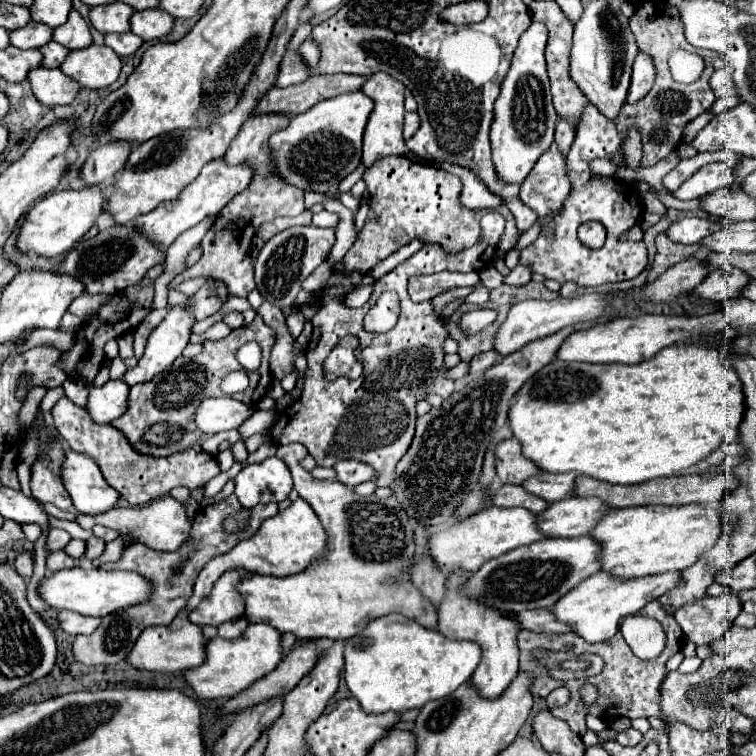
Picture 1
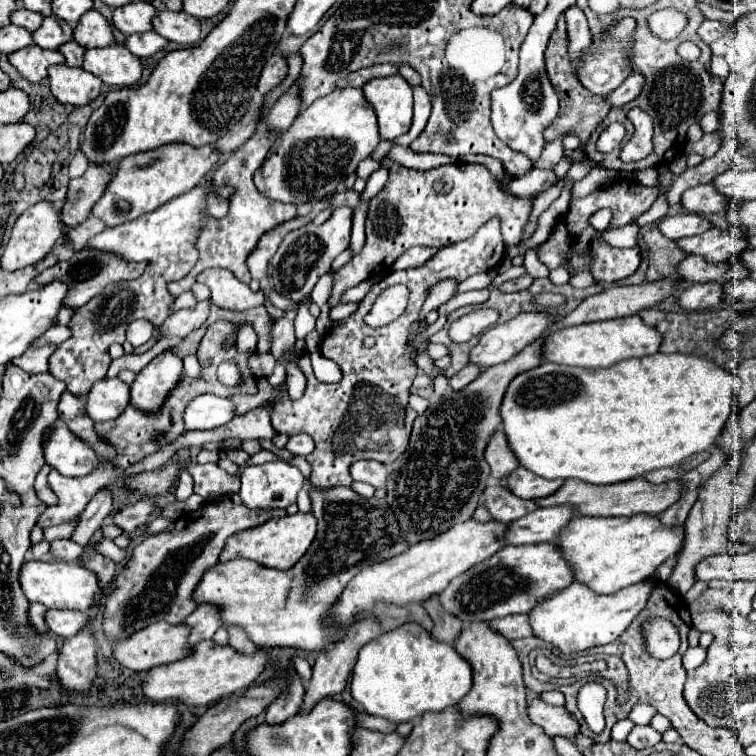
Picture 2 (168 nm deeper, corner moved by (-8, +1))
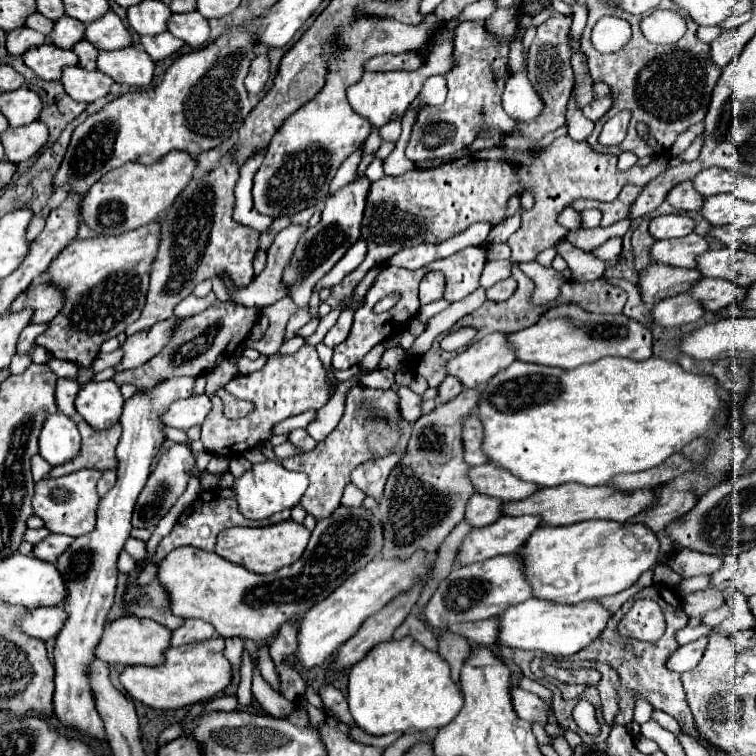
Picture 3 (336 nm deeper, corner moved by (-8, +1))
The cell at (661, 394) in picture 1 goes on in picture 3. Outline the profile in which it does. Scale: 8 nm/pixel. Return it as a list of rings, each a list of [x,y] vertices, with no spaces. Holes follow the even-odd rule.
[[[604,357],[576,369],[514,361],[482,387],[476,415],[484,425],[482,451],[494,465],[540,487],[554,487],[568,481],[592,487],[604,485],[618,473],[646,471],[664,463],[692,439],[706,433],[720,407],[722,399],[716,379],[708,375],[686,373],[678,363],[660,357],[646,361]]]

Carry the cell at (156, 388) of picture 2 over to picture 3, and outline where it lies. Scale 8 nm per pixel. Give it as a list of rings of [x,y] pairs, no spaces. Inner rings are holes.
[[[180,377],[180,379],[166,379],[158,383],[154,389],[140,391],[132,399],[124,403],[124,413],[120,419],[122,437],[116,447],[118,457],[118,479],[114,487],[100,499],[96,511],[96,529],[86,537],[76,537],[72,547],[60,555],[56,561],[56,569],[60,571],[66,587],[68,597],[62,603],[66,611],[64,627],[60,629],[54,645],[54,667],[56,667],[56,691],[54,691],[54,713],[64,727],[74,727],[80,733],[96,741],[104,741],[104,725],[98,717],[96,703],[92,697],[92,689],[88,683],[88,663],[94,659],[94,649],[102,637],[106,615],[114,603],[116,593],[116,561],[120,551],[124,549],[126,539],[130,537],[130,517],[136,505],[136,499],[150,475],[150,465],[156,453],[164,443],[162,433],[162,411],[168,409],[170,403],[176,399],[184,399],[194,395],[194,377]]]

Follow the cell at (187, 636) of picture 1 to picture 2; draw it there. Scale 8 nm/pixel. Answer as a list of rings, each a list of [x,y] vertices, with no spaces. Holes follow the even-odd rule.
[[[152,623],[144,631],[138,631],[132,637],[118,643],[114,647],[114,657],[124,667],[128,667],[128,669],[132,669],[136,673],[150,671],[152,667],[166,665],[166,663],[172,663],[176,659],[184,659],[184,655],[188,655],[188,651],[192,651],[192,645],[188,643],[188,635],[190,635],[190,631],[188,631],[188,625],[184,625],[184,623],[178,623],[178,625]]]

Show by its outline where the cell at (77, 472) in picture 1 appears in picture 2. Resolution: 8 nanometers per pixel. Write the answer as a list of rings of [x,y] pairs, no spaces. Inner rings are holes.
[[[62,421],[44,443],[44,459],[64,477],[84,477],[102,465],[94,449],[80,441]]]

